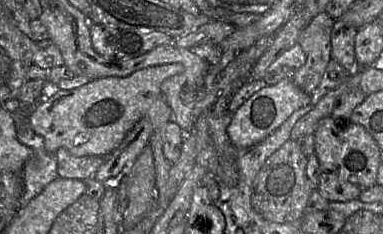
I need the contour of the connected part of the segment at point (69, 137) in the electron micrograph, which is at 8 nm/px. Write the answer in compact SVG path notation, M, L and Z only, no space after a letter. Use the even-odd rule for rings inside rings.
M164 64L138 70L127 77L94 79L79 88L70 90L61 90L58 86L53 86L50 91L44 93L30 114L30 126L36 134L43 137L44 148L50 154L55 154L59 148L65 148L72 155L78 157L107 157L119 147L127 133L132 130L139 120L144 117L148 118L153 127L153 135L149 144L154 157L155 189L157 191L167 185L171 168L171 163L163 154L160 130L173 117L172 109L162 94L161 85L165 80L181 74L183 71L184 66L182 64Z

